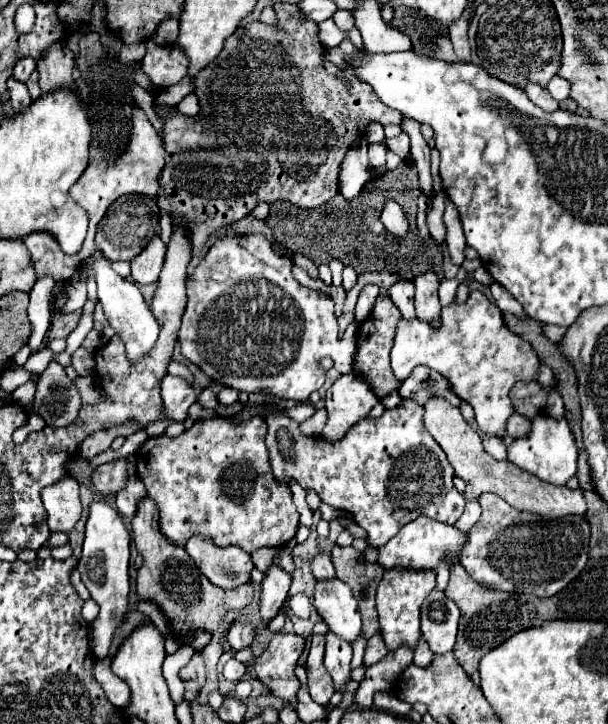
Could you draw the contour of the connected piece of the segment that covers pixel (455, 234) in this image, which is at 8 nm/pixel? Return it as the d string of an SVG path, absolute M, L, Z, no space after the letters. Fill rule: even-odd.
M447 199L445 201L445 227L447 227L447 249L449 249L449 255L451 255L451 261L455 265L461 265L465 261L465 235L463 235L463 229L461 229L461 221L459 221L459 215L453 207L453 203Z

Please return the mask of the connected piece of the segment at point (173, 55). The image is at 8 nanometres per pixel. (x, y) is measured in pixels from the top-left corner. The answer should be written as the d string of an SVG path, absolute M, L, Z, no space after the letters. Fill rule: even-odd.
M153 39L145 41L147 55L143 57L143 71L155 87L165 89L179 83L187 73L187 57L177 47L157 45Z

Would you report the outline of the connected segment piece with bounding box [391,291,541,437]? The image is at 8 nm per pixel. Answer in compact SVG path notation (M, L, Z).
M471 291L465 303L443 307L443 323L439 329L433 329L419 319L401 319L391 349L393 375L403 381L417 365L427 365L439 371L451 383L455 393L475 409L479 429L495 437L503 437L507 419L515 415L515 405L509 397L511 387L517 381L537 381L541 367L533 347L513 331L507 331L503 313L481 291Z

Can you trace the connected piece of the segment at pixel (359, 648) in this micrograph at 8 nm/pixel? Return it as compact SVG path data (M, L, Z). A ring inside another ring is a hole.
M359 637L359 641L355 641L355 645L353 645L353 661L351 661L351 667L353 667L353 669L357 669L357 667L363 665L365 643L367 643L367 639L365 639L365 637Z

